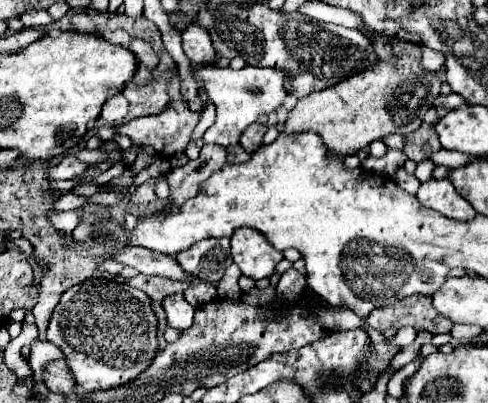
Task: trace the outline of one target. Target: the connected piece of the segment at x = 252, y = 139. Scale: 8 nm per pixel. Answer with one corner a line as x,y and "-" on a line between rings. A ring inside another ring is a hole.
273,111
268,115
268,122
265,125
258,123
252,123
252,125
248,125
248,127
244,129
244,135
242,135
242,139
240,139
240,145
242,145
242,149
244,149
244,151
248,151
248,153
254,153
254,151
258,151
266,131
272,127
272,125
276,125
277,123
278,118
275,114
275,111

